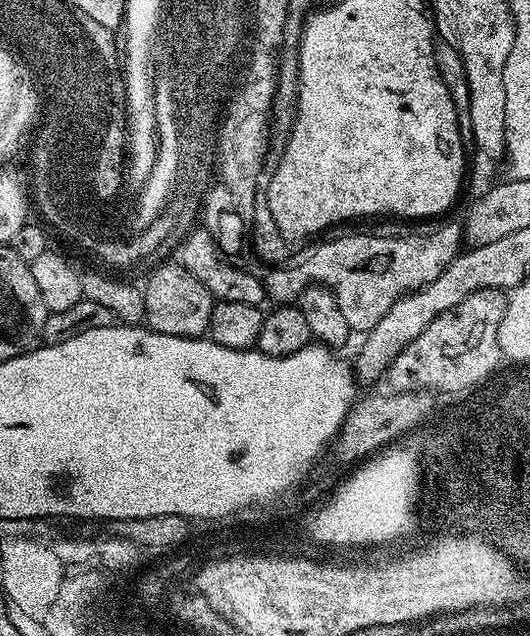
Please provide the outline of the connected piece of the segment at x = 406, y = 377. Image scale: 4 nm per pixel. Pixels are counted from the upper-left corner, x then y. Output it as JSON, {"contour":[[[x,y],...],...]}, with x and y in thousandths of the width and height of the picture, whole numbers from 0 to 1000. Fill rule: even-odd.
{"contour":[[[911,456],[894,465],[879,465],[879,472],[872,472],[872,478],[864,478],[857,484],[849,484],[849,491],[834,491],[834,497],[826,497],[826,503],[819,503],[819,509],[809,509],[804,514],[804,522],[796,522],[796,528],[781,528],[781,535],[774,535],[774,541],[766,541],[766,547],[758,547],[758,553],[751,560],[743,560],[743,566],[732,574],[732,586],[728,601],[734,601],[734,608],[751,616],[775,616],[779,608],[787,607],[821,607],[840,613],[862,612],[868,621],[874,621],[883,613],[891,613],[898,605],[919,602],[923,596],[938,586],[936,574],[947,569],[943,555],[943,542],[940,541],[940,516],[947,509],[947,497],[955,497],[955,478],[958,476],[958,462],[947,456]]]}

